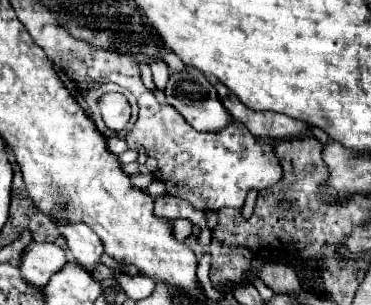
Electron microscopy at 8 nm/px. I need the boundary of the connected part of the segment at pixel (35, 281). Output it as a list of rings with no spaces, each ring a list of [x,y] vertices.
[[[31,242],[21,254],[21,276],[27,278],[29,286],[43,288],[49,278],[67,264],[65,250],[57,244],[39,244]]]

